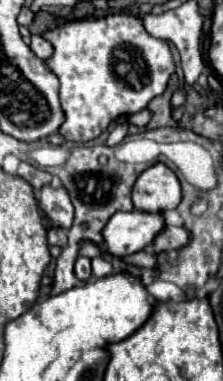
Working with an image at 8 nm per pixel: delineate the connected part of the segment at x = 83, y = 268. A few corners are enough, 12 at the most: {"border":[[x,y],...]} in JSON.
{"border":[[78,257],[74,273],[78,279],[92,277],[90,259]]}

